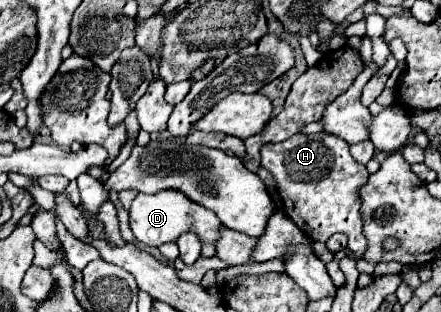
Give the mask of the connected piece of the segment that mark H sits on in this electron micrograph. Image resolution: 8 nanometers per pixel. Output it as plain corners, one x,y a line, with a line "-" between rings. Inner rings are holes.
328,132
294,134
284,142
262,146
260,154
262,168
276,180
284,214
308,238
318,242
326,242
334,232
346,234
350,252
362,258
366,252
366,238
362,234
360,188
366,184
368,172
366,166
350,156
346,140
330,136

